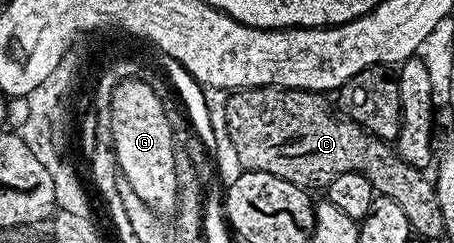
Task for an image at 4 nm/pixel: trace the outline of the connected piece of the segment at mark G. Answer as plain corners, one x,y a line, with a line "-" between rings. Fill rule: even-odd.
129,78
116,86
112,97
112,145
118,163
118,174
133,187
134,193
160,217
174,212
179,205
180,187
174,165
174,133
166,116
165,103
142,78

